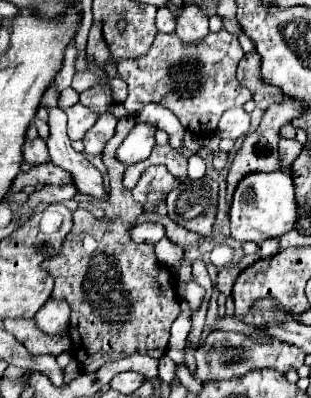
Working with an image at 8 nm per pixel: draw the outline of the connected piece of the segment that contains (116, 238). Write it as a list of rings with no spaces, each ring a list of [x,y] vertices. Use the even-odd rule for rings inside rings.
[[[123,116],[115,136],[103,152],[103,162],[111,178],[111,194],[107,202],[95,204],[105,210],[105,218],[95,218],[89,210],[73,212],[73,228],[67,234],[61,252],[43,264],[55,278],[53,296],[71,306],[69,338],[75,360],[85,374],[95,372],[109,360],[119,360],[131,354],[147,354],[161,358],[167,352],[169,330],[179,314],[179,298],[175,292],[175,276],[165,268],[155,254],[153,244],[133,242],[131,230],[141,214],[133,202],[131,190],[123,186],[127,166],[115,158],[115,150],[135,126],[135,116]],[[173,280],[173,286],[171,286]]]

